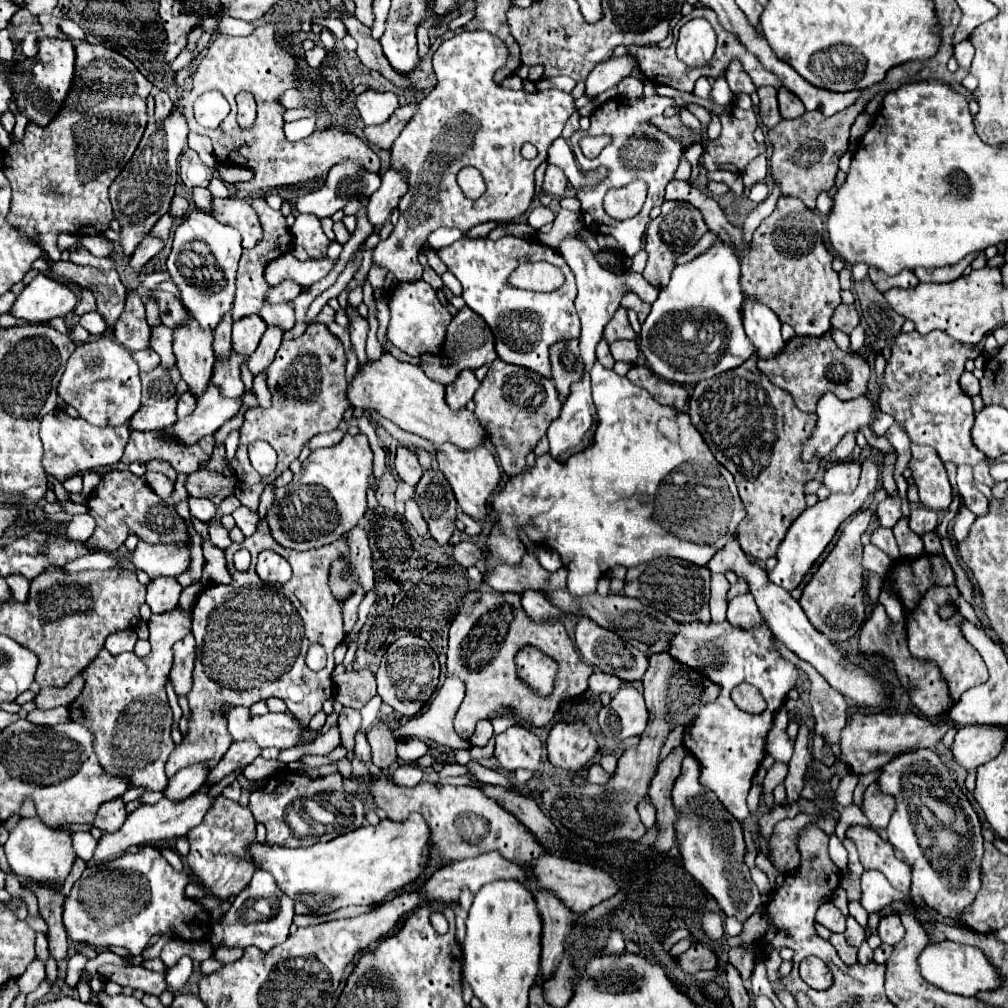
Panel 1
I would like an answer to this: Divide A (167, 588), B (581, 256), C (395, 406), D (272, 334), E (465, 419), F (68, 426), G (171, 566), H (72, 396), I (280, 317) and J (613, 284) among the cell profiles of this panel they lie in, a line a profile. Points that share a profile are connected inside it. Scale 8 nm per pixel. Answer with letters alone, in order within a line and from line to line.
A
B J
C E
D
F
G
H
I

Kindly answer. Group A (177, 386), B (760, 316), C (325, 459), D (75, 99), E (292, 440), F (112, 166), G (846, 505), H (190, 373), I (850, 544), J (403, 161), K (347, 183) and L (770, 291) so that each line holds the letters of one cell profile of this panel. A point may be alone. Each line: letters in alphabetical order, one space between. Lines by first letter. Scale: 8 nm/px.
A
B
C
D F
E
G
H
I
J
K
L

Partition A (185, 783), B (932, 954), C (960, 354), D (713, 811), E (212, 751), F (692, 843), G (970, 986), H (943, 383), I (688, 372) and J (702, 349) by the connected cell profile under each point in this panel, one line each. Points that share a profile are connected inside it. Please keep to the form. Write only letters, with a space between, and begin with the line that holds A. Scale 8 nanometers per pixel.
A
B G
C H
D F
E
I J

